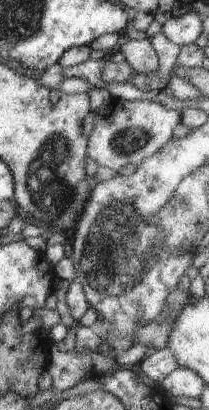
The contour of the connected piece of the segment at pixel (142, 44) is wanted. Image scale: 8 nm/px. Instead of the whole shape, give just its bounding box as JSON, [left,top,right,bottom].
[116,35,159,74]

